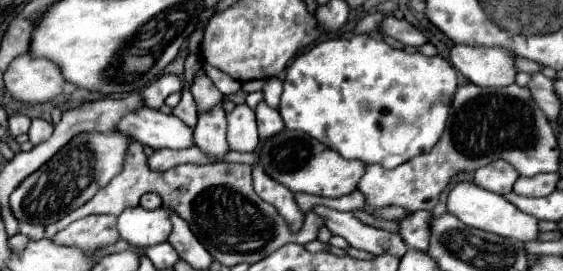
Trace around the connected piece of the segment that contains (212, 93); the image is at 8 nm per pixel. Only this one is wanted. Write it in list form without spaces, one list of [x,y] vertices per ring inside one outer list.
[[[194,76],[190,92],[194,94],[194,100],[198,104],[198,110],[208,110],[212,106],[216,106],[218,102],[224,100],[224,96],[220,94],[220,90],[212,84],[212,80],[208,76]]]

